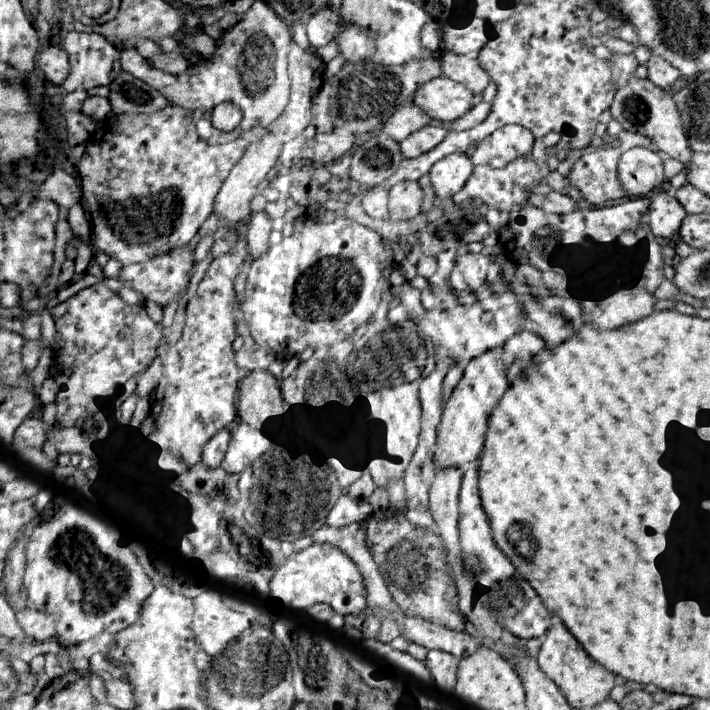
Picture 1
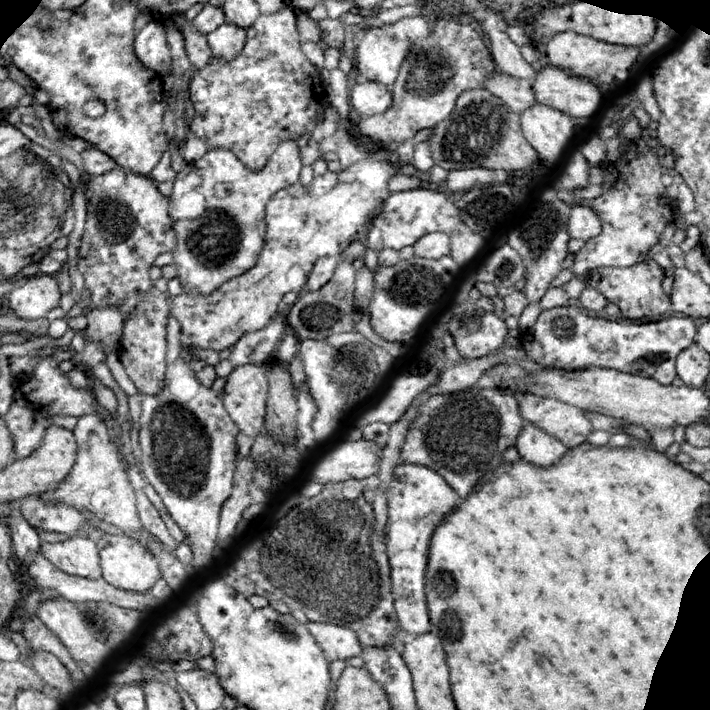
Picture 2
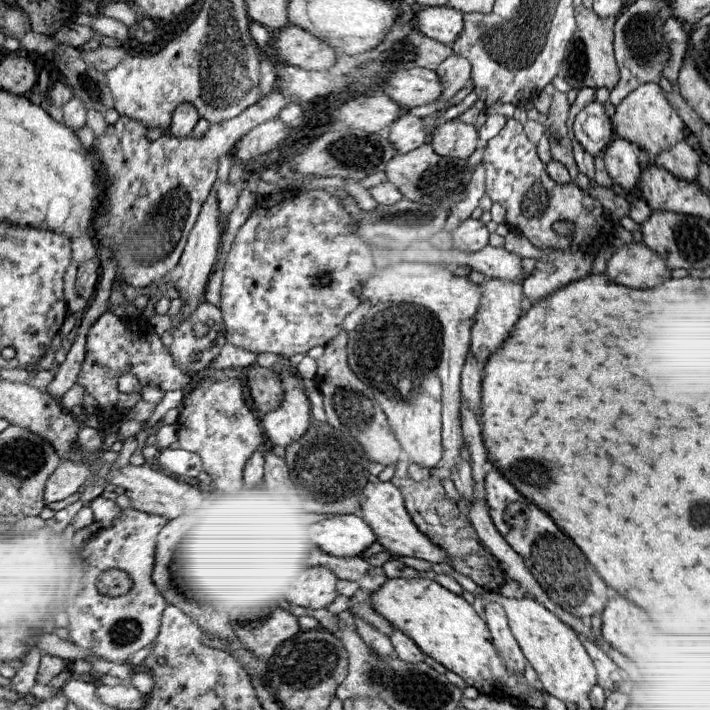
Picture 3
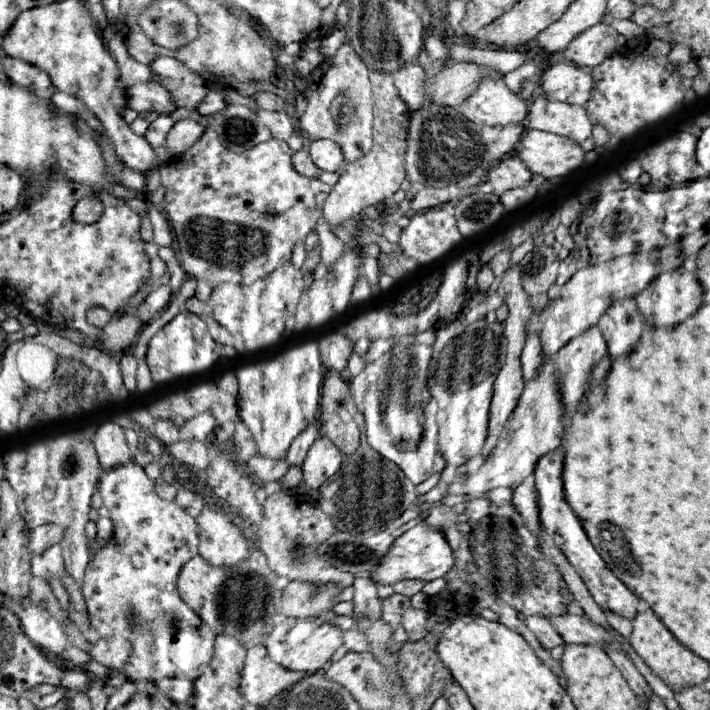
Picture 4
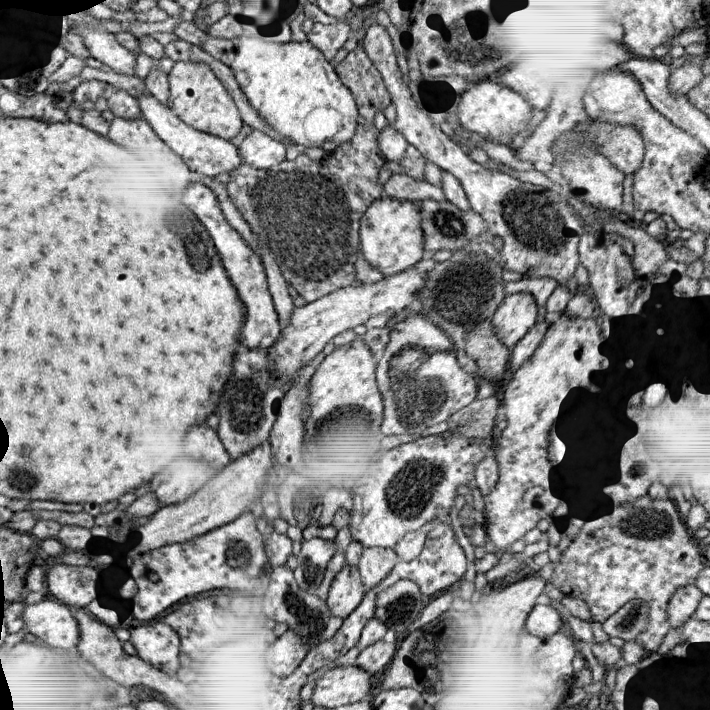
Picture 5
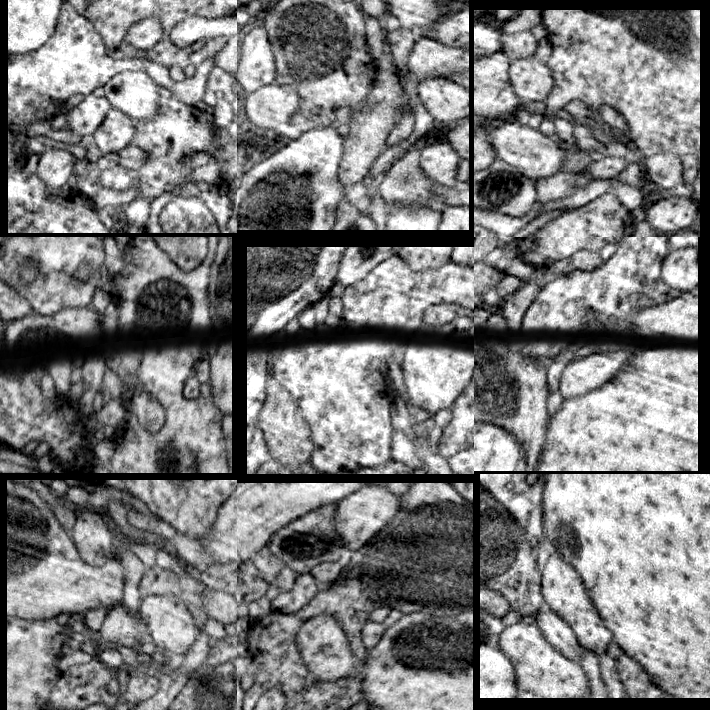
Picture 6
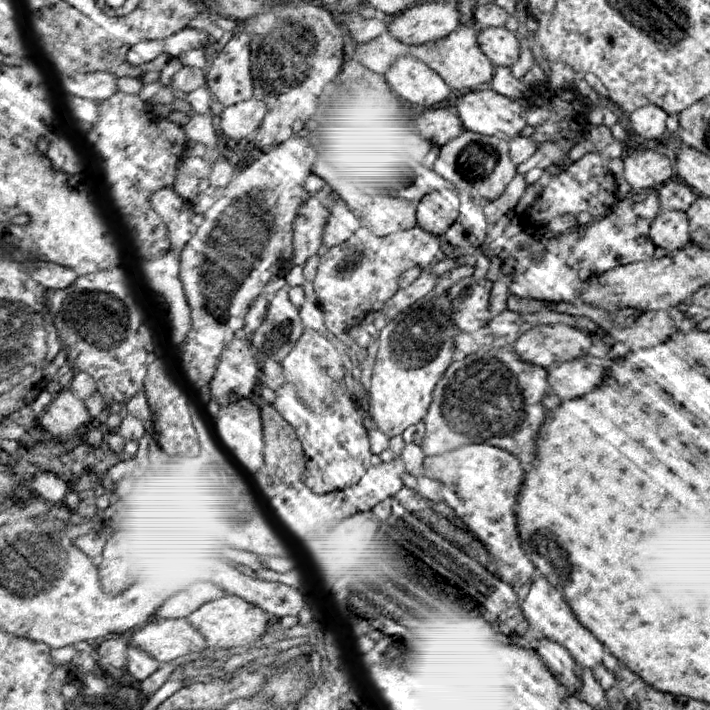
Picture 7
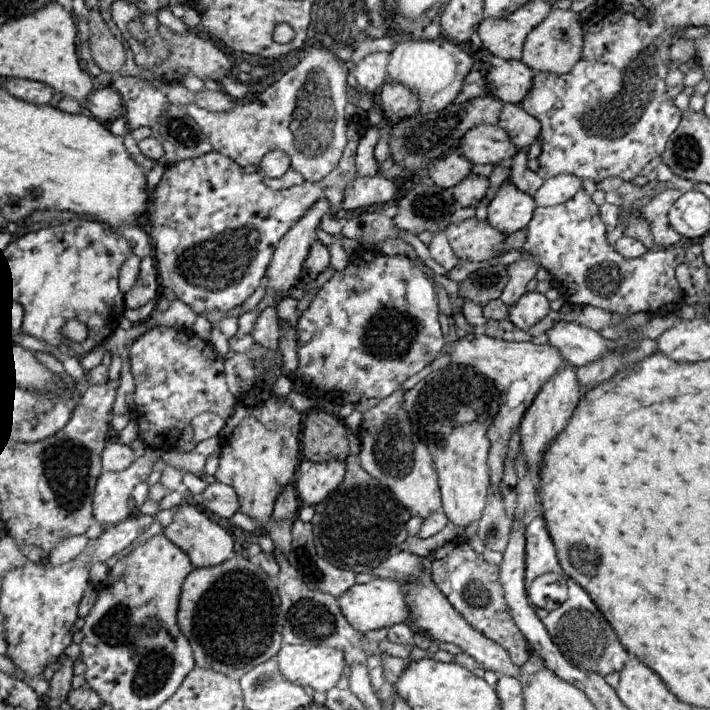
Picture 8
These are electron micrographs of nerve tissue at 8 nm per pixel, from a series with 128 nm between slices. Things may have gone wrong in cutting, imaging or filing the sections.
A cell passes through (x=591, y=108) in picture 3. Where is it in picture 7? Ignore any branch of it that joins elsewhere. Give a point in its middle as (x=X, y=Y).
(x=645, y=170)

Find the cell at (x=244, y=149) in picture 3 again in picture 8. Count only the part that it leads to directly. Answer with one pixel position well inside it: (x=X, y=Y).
(x=362, y=193)

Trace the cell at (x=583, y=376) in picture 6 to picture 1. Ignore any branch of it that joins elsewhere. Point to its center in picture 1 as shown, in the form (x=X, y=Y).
(x=557, y=320)

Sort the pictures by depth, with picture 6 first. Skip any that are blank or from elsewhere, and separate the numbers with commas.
6, 7, 2, 5, 4, 1, 8, 3

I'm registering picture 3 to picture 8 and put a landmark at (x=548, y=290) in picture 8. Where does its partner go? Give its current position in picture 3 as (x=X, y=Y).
(x=488, y=224)

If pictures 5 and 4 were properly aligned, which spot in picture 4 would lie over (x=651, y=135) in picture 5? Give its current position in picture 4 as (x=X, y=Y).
(x=162, y=594)

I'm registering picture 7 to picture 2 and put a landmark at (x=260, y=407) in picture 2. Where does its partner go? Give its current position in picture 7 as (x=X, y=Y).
(x=254, y=442)

